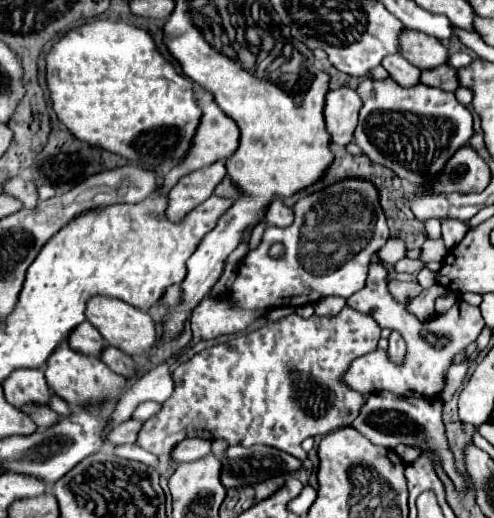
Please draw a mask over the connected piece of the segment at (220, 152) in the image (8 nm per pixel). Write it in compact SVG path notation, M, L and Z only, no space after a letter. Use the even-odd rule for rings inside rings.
M204 93L204 95L198 99L198 107L202 109L202 119L200 119L200 125L198 125L198 129L196 129L196 133L194 133L194 139L192 139L192 143L190 143L190 151L188 151L188 155L184 155L182 161L166 175L166 179L164 179L162 185L160 185L158 195L166 195L166 193L172 189L172 185L176 185L176 181L178 181L180 177L188 175L190 171L196 171L196 169L200 169L200 167L206 167L206 165L210 165L210 163L214 163L214 161L226 161L226 159L230 159L232 153L238 149L240 131L238 131L236 123L222 113L222 109L216 105L214 97L212 97L210 93Z

